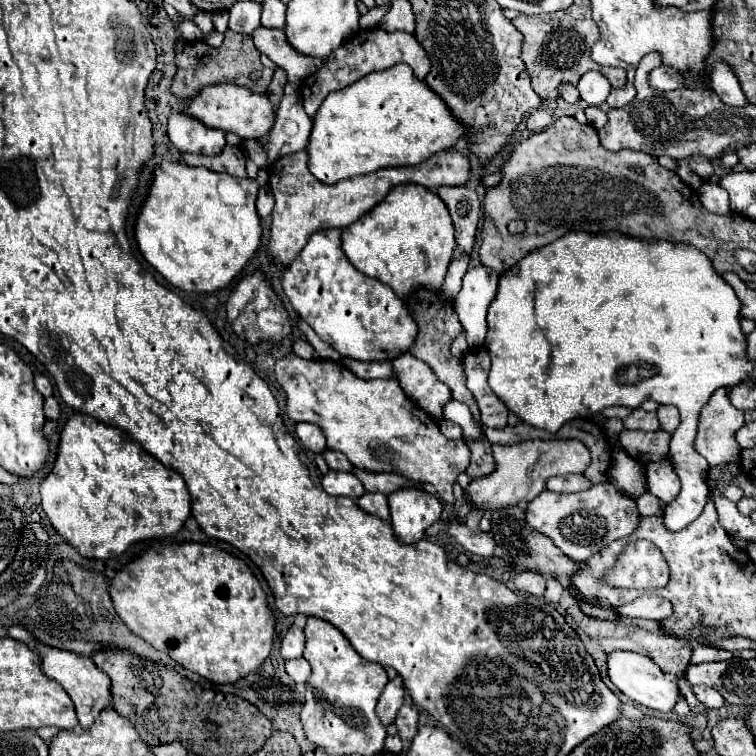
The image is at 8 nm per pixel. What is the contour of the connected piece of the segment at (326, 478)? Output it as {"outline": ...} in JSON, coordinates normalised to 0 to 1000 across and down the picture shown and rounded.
{"outline":[[[434,622],[426,630],[426,646],[439,656],[460,656],[466,661],[474,661],[484,651],[466,624],[444,624],[444,622]]]}

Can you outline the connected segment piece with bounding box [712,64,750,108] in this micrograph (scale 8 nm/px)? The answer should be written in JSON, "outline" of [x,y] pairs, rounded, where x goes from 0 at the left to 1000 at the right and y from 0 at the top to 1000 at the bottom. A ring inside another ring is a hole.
{"outline":[[[947,85],[942,93],[942,119],[952,127],[952,132],[960,140],[987,140],[992,138],[989,130],[984,127],[984,122],[979,119],[979,111],[974,106],[974,101],[966,95],[966,90],[960,85]]]}

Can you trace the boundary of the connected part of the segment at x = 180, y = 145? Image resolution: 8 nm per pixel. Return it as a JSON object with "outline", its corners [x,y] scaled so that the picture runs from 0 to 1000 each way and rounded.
{"outline":[[[228,148],[222,156],[222,183],[238,201],[283,206],[299,193],[296,175],[265,164],[246,148]]]}

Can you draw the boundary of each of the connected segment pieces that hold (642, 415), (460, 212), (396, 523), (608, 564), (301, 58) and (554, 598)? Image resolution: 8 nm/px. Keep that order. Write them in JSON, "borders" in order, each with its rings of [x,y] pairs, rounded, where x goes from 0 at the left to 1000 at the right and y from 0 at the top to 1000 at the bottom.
{"borders":[[[[841,540],[841,542],[836,542],[836,548],[831,548],[825,553],[825,566],[865,571],[873,566],[873,561],[870,561],[870,550],[865,545],[852,545],[849,540]]],[[[582,246],[579,259],[595,278],[603,302],[606,333],[622,333],[627,325],[630,302],[635,291],[632,257],[616,246]]],[[[532,646],[513,656],[513,669],[521,709],[532,720],[558,714],[563,698],[579,690],[585,680],[585,664],[579,656],[548,646]]],[[[817,714],[804,720],[799,730],[791,730],[788,735],[778,738],[770,746],[770,751],[757,762],[757,772],[772,788],[772,794],[786,794],[799,799],[831,799],[847,788],[844,780],[815,780],[788,767],[794,757],[802,757],[804,751],[810,751],[810,741],[815,741],[815,730],[820,730],[820,725],[823,720],[817,720]]],[[[347,34],[339,40],[339,48],[333,48],[333,53],[344,69],[349,69],[381,98],[381,108],[386,111],[397,111],[413,95],[421,95],[429,85],[429,79],[423,77],[410,77],[399,69],[392,69],[381,56],[378,45],[370,40],[357,40]]],[[[722,762],[722,780],[720,791],[722,791],[725,796],[735,799],[735,796],[741,794],[743,783],[746,783],[746,778],[743,778],[743,772],[738,770],[738,765],[733,765],[733,762]]]]}

